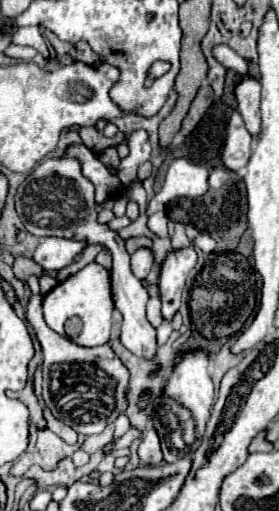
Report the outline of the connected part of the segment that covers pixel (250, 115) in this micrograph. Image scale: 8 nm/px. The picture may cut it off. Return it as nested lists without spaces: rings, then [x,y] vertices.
[[[243,77],[241,83],[235,87],[235,97],[239,103],[239,113],[245,121],[247,131],[251,133],[253,139],[259,137],[261,131],[261,111],[259,111],[259,101],[261,101],[261,85],[253,77]]]

